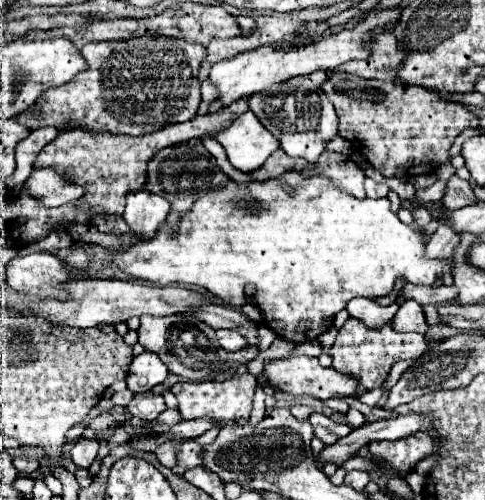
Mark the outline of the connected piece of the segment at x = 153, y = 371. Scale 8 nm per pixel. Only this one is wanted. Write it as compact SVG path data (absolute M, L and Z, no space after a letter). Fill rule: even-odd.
M145 350L131 362L131 370L127 374L127 388L131 392L149 392L153 386L161 384L167 374L169 370L161 362L161 358L155 352Z

